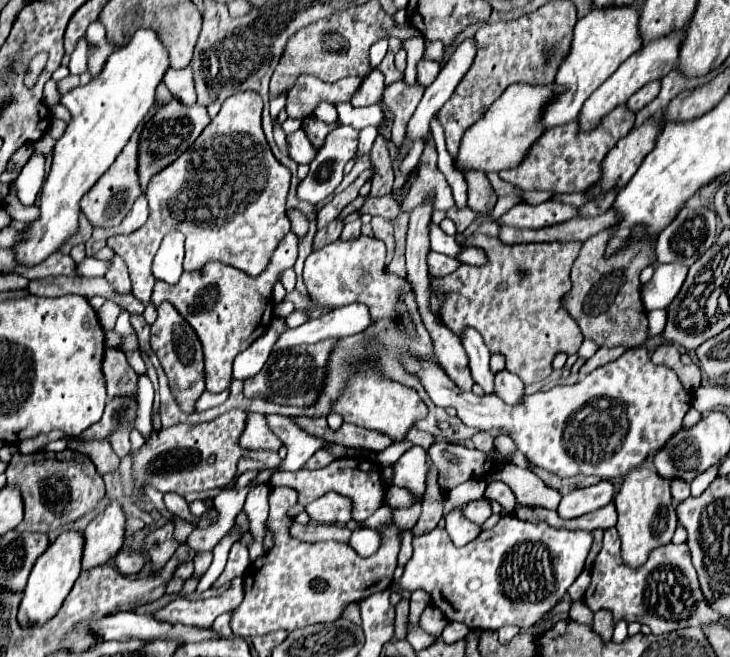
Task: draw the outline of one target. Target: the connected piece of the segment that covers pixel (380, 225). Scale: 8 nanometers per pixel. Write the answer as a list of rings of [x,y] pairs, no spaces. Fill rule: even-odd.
[[[379,216],[372,217],[370,222],[373,230],[373,236],[382,240],[387,248],[386,268],[391,263],[395,251],[394,226],[393,221]]]

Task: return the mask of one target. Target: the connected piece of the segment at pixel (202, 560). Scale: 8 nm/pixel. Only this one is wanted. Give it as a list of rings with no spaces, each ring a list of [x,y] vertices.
[[[198,552],[194,560],[198,560],[194,576],[200,576],[200,574],[204,574],[210,568],[210,564],[212,564],[212,552]]]

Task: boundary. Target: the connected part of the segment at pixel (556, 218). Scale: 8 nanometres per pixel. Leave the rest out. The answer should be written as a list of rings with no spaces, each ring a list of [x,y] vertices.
[[[556,200],[530,206],[530,204],[518,204],[510,212],[506,212],[498,222],[516,226],[516,228],[546,228],[560,222],[566,222],[578,214],[578,208],[570,204],[562,204]]]

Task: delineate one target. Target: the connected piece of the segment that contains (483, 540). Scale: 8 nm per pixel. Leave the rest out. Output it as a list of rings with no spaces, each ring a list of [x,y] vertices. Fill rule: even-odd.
[[[502,516],[492,530],[480,532],[476,540],[462,548],[456,548],[448,538],[448,532],[442,528],[414,538],[412,546],[414,556],[404,568],[404,578],[396,582],[396,592],[424,590],[430,596],[430,604],[440,608],[446,620],[462,622],[470,630],[498,630],[504,624],[516,624],[522,630],[528,630],[560,602],[568,586],[584,570],[592,546],[592,532],[552,528],[546,522],[524,522],[516,516]]]

